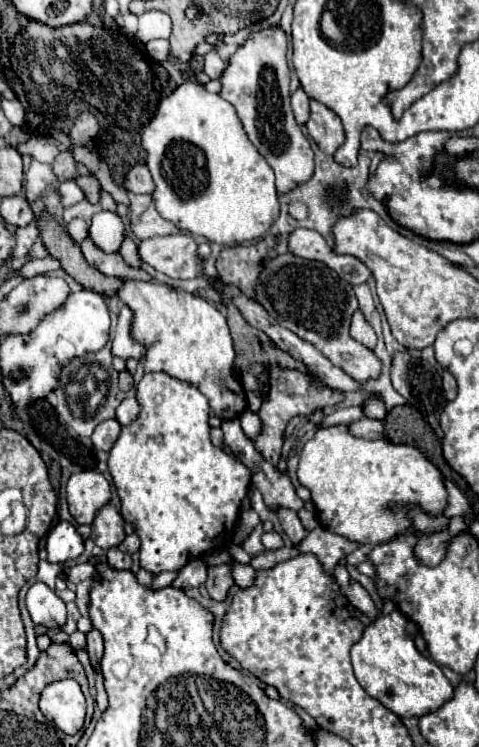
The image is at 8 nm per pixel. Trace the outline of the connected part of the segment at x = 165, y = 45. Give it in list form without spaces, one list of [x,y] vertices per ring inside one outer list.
[[[149,40],[145,44],[145,50],[147,54],[151,54],[151,58],[155,58],[157,62],[163,62],[169,56],[169,40]]]

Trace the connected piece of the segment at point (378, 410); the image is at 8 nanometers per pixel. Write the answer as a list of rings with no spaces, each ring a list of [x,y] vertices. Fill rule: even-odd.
[[[371,396],[363,402],[363,414],[367,418],[375,418],[375,420],[383,420],[387,416],[387,410],[385,410],[385,404],[379,396]]]

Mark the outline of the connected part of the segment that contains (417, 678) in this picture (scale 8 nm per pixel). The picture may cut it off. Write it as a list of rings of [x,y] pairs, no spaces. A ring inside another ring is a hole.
[[[393,610],[389,616],[373,620],[373,624],[365,628],[363,638],[351,648],[351,662],[355,678],[367,690],[367,694],[383,702],[401,718],[419,718],[431,710],[437,710],[439,706],[443,706],[443,702],[451,700],[451,682],[441,672],[441,666],[437,662],[425,658],[417,650],[413,638],[405,628],[405,614],[399,610]]]

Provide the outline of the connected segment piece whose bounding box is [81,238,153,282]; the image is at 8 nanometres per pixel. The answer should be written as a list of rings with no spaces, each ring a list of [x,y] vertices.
[[[85,238],[85,240],[81,242],[81,252],[83,252],[85,260],[87,260],[93,268],[97,268],[99,272],[103,272],[105,276],[133,278],[133,280],[145,280],[145,282],[153,280],[147,270],[129,266],[129,264],[123,260],[123,256],[121,256],[119,252],[105,254],[103,250],[99,250],[99,248],[91,242],[91,238]]]

